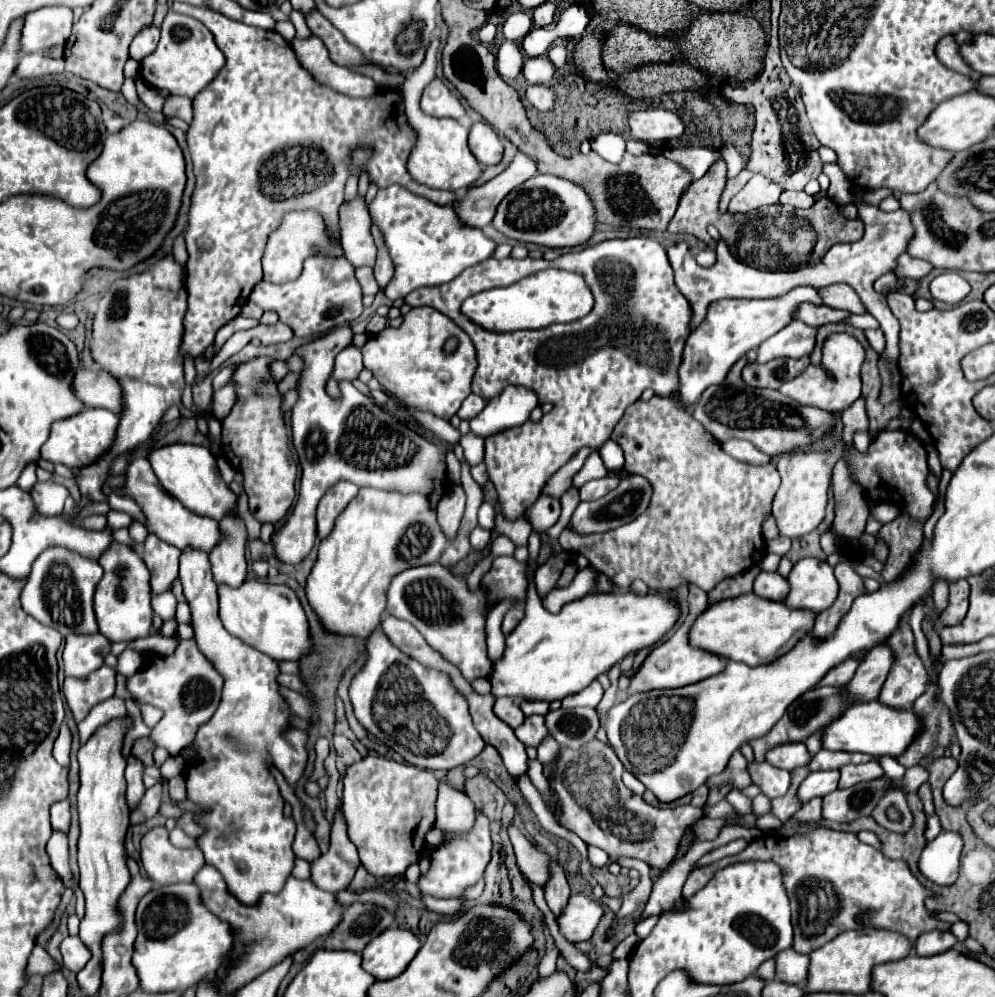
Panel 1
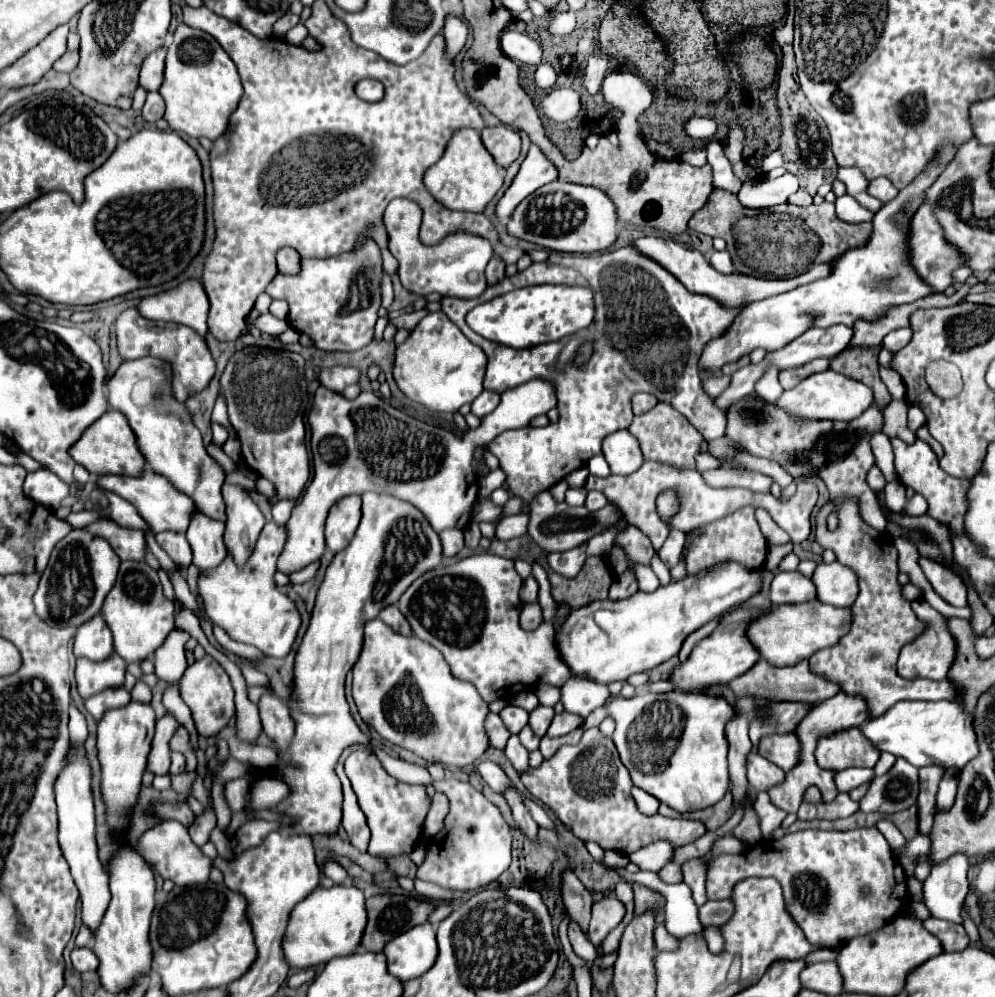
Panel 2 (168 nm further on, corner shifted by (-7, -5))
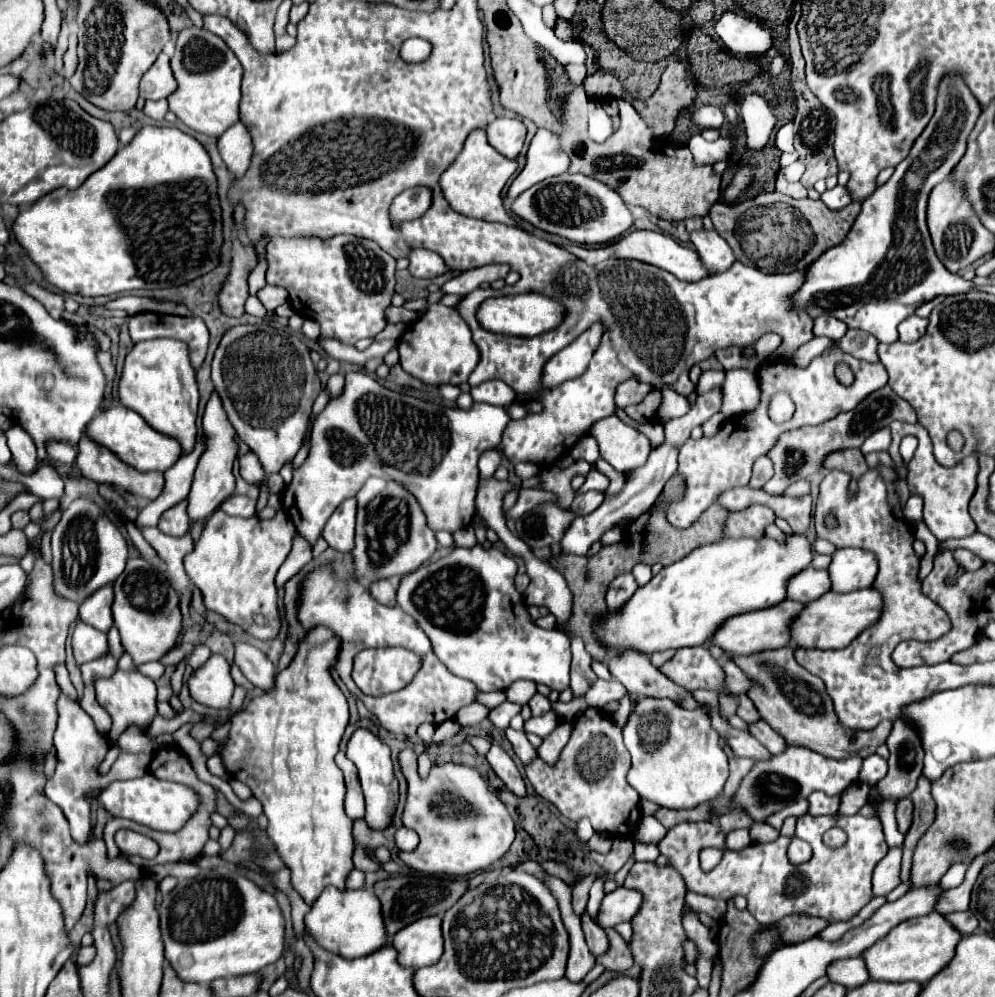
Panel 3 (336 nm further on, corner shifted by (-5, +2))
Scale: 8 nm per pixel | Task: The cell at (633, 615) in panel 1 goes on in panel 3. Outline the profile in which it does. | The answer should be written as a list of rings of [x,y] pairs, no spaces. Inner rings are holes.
[[[791,533],[783,543],[763,537],[763,539],[721,539],[717,543],[707,543],[691,551],[685,559],[663,567],[645,587],[639,587],[635,595],[623,605],[619,613],[607,613],[607,617],[595,623],[597,637],[615,653],[625,649],[637,649],[645,655],[665,649],[695,647],[711,641],[715,631],[731,617],[773,607],[787,599],[787,581],[799,571],[807,569],[813,561],[813,541],[807,533]]]

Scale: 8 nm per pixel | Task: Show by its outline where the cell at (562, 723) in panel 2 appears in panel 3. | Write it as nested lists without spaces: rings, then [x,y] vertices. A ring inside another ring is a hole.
[[[547,711],[545,715],[527,719],[525,725],[523,725],[523,731],[525,733],[535,733],[539,737],[547,737],[557,725],[559,725],[559,717],[553,711]]]

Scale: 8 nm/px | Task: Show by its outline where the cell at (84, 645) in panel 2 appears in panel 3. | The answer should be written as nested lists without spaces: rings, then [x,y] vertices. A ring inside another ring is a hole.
[[[107,583],[107,587],[101,587],[95,591],[95,595],[89,595],[81,607],[79,607],[79,619],[87,625],[107,633],[113,625],[111,615],[111,603],[113,603],[113,583]]]

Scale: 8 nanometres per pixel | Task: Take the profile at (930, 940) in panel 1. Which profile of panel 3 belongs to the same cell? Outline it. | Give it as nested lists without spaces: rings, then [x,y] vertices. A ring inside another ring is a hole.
[[[961,911],[961,913],[951,913],[947,915],[947,919],[955,925],[955,929],[959,929],[963,935],[971,935],[977,929],[977,919],[971,911]]]

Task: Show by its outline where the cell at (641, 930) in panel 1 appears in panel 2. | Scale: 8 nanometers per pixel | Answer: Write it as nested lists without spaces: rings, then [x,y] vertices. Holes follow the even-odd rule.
[[[723,900],[723,902],[705,902],[699,906],[699,920],[703,926],[721,926],[725,924],[733,914],[733,902]]]

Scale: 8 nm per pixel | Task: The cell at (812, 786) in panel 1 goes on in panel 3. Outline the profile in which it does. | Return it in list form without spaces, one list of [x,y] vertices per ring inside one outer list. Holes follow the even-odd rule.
[[[869,755],[863,759],[863,767],[861,767],[861,781],[867,785],[875,785],[879,779],[883,779],[883,775],[887,775],[887,761],[881,755]]]

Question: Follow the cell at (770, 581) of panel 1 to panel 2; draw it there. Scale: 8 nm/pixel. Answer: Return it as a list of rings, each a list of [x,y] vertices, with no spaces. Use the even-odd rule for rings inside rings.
[[[779,572],[771,582],[773,604],[801,604],[815,598],[815,586],[811,578],[803,576],[801,572]]]

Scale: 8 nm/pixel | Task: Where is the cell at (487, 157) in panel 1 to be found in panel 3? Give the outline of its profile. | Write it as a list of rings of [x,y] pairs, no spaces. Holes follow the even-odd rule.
[[[508,111],[508,116],[497,117],[495,115],[495,121],[491,121],[487,125],[489,145],[495,147],[505,157],[515,159],[521,153],[525,135],[527,135],[527,129],[525,129],[523,121],[511,117],[510,111]]]

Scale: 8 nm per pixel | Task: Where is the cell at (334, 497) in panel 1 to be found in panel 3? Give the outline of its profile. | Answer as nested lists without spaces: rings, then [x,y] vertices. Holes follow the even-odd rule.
[[[347,499],[329,517],[329,521],[323,529],[323,537],[329,543],[329,547],[333,547],[341,553],[353,551],[353,547],[355,547],[355,511],[357,511],[357,501]]]

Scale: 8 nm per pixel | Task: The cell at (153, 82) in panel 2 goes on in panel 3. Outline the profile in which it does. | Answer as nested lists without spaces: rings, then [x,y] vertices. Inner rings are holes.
[[[161,53],[141,79],[141,97],[159,101],[159,99],[167,99],[175,89],[177,89],[177,81],[169,67],[169,57]]]

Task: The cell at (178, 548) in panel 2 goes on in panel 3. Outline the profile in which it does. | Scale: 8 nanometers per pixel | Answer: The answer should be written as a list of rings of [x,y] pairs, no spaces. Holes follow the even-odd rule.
[[[187,499],[171,509],[167,509],[163,515],[161,515],[161,521],[159,521],[159,529],[167,535],[173,535],[173,537],[183,537],[189,529],[189,517],[187,517]]]

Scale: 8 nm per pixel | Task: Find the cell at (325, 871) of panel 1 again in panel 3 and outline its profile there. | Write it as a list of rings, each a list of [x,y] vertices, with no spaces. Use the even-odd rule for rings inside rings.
[[[343,751],[337,753],[335,763],[339,765],[339,769],[345,775],[345,785],[347,785],[347,797],[345,797],[345,811],[351,819],[361,819],[365,815],[365,801],[363,801],[363,791],[359,785],[359,777],[357,777],[357,769],[355,765],[345,757]]]

